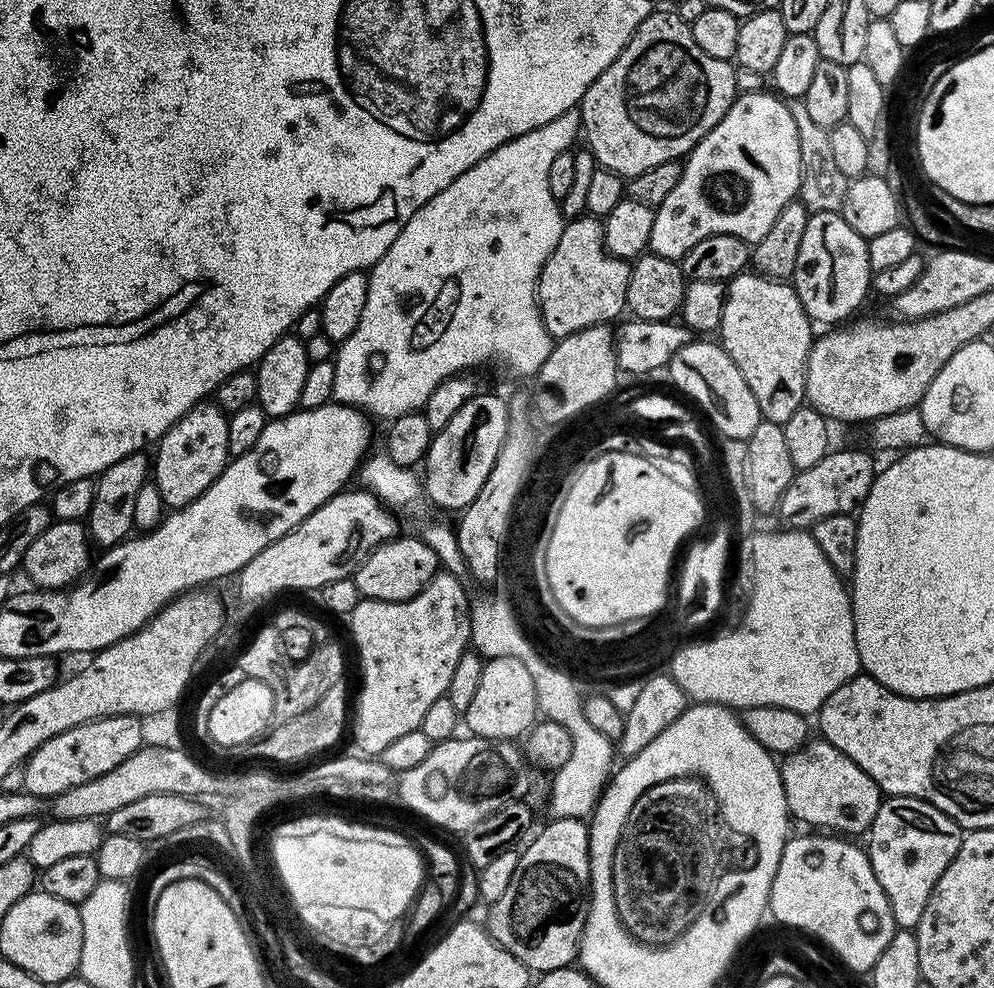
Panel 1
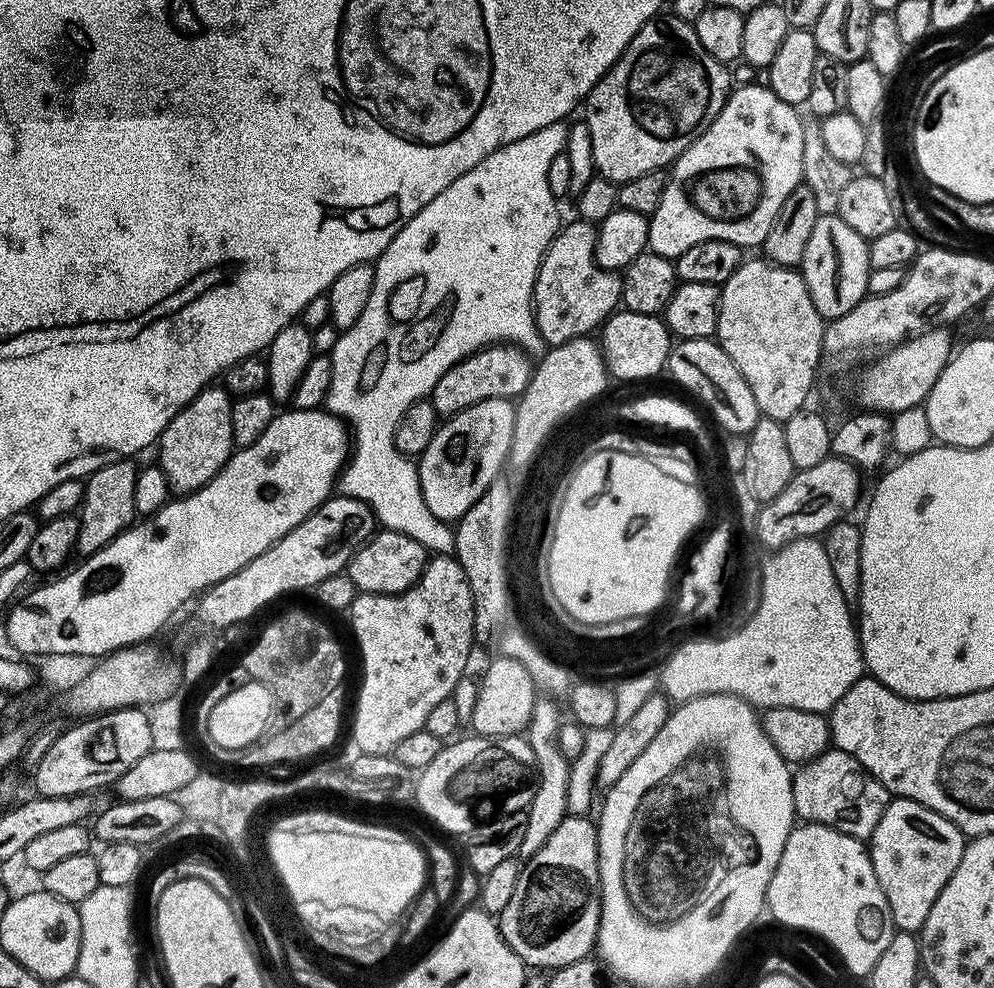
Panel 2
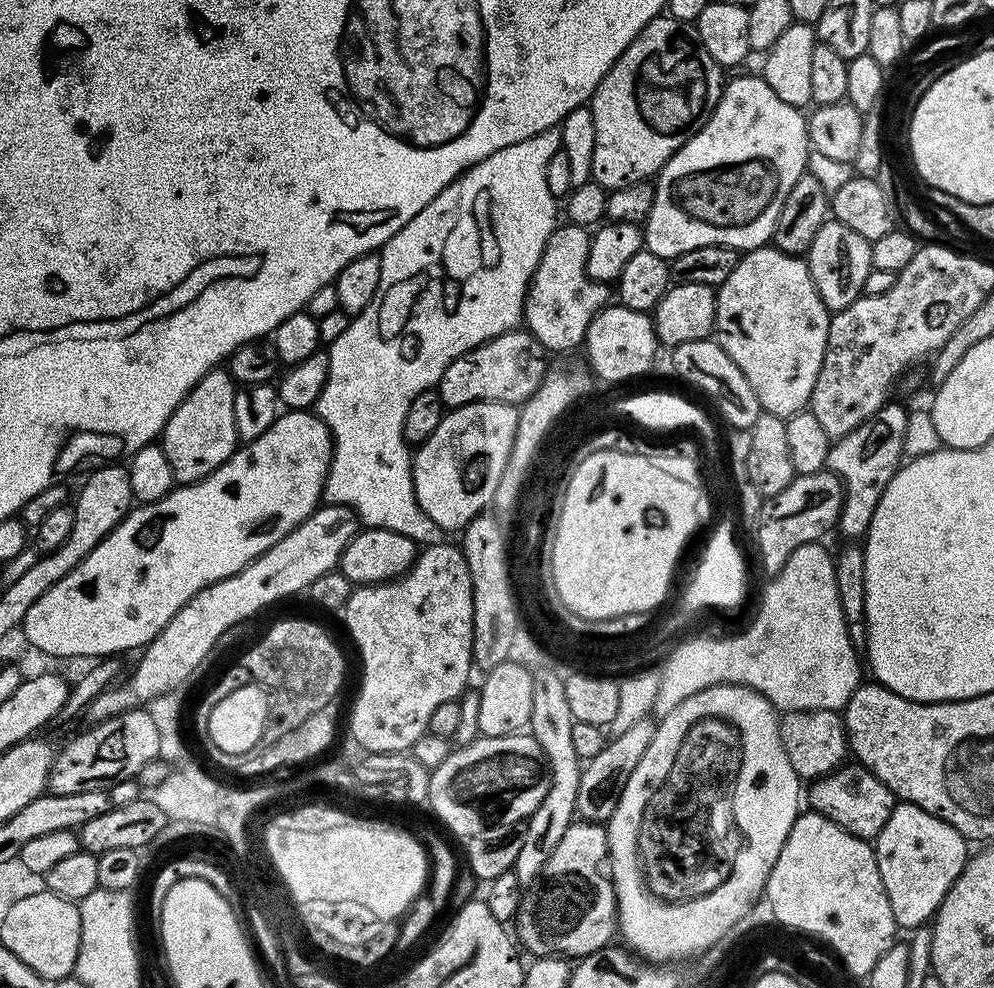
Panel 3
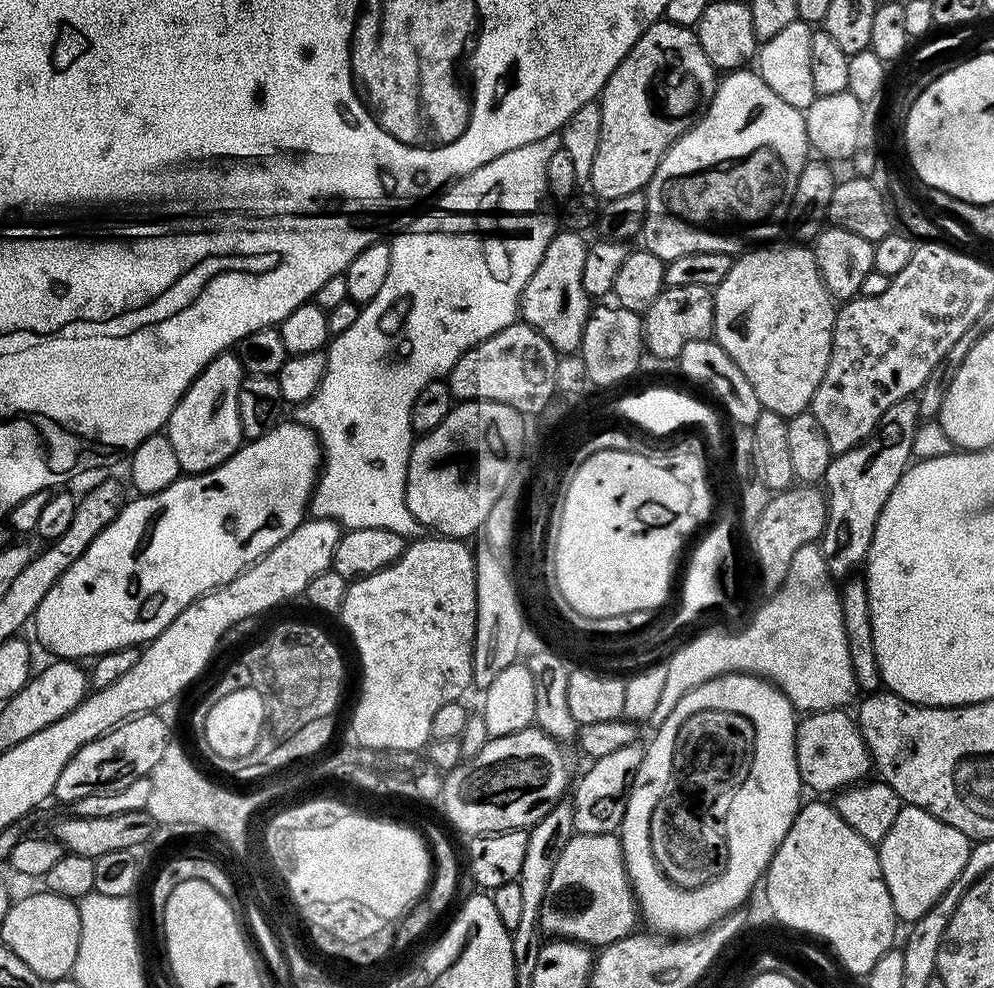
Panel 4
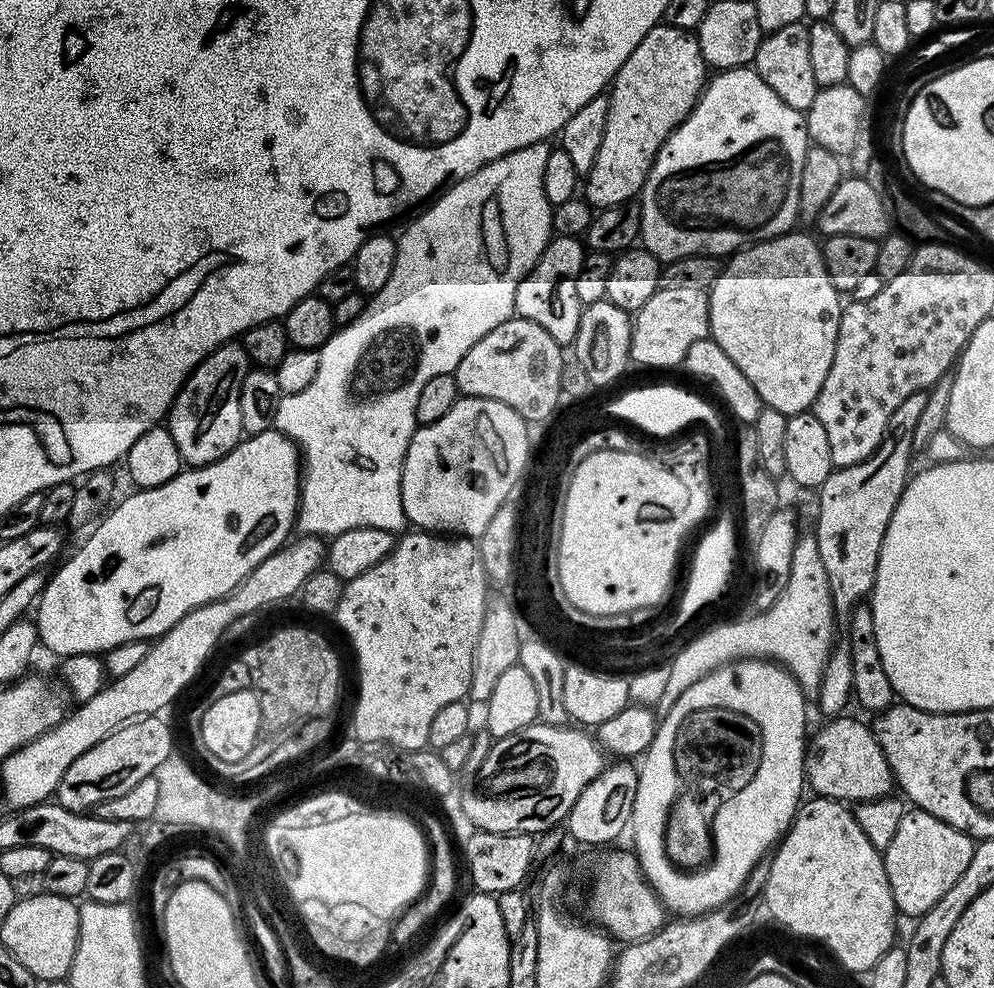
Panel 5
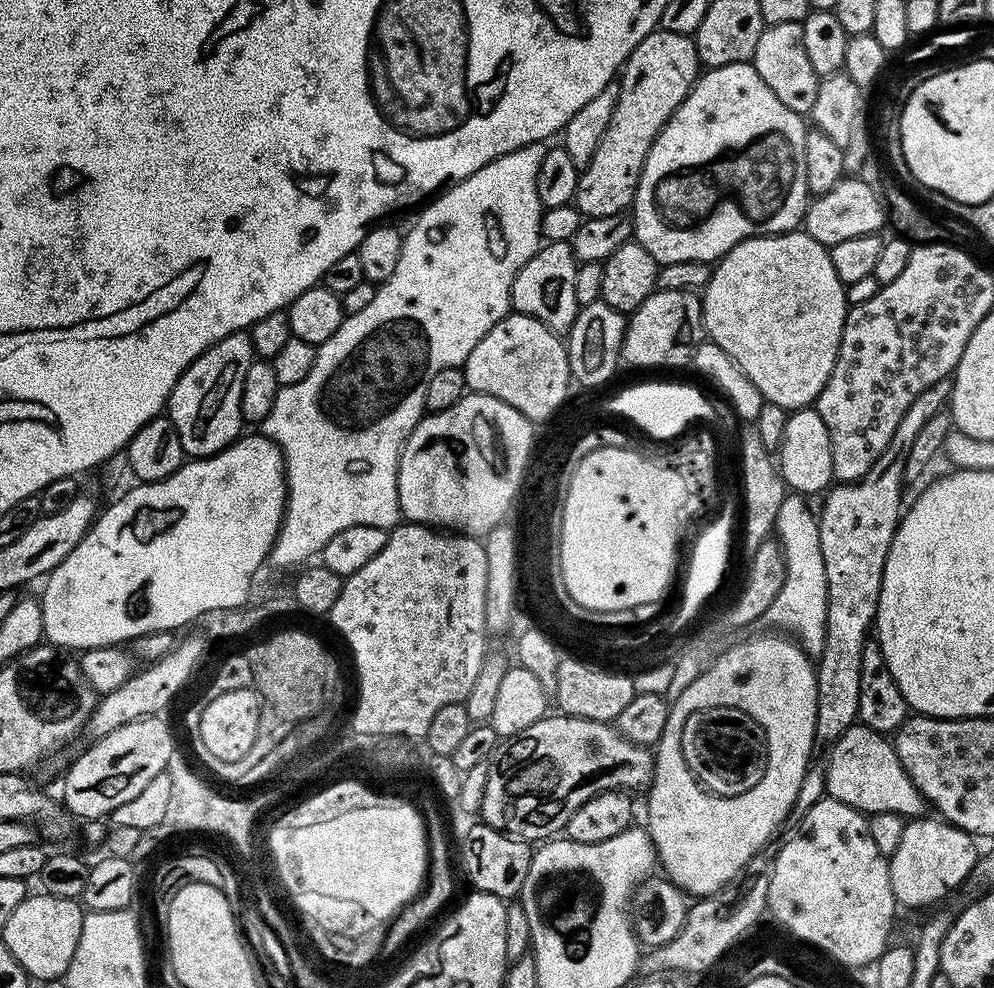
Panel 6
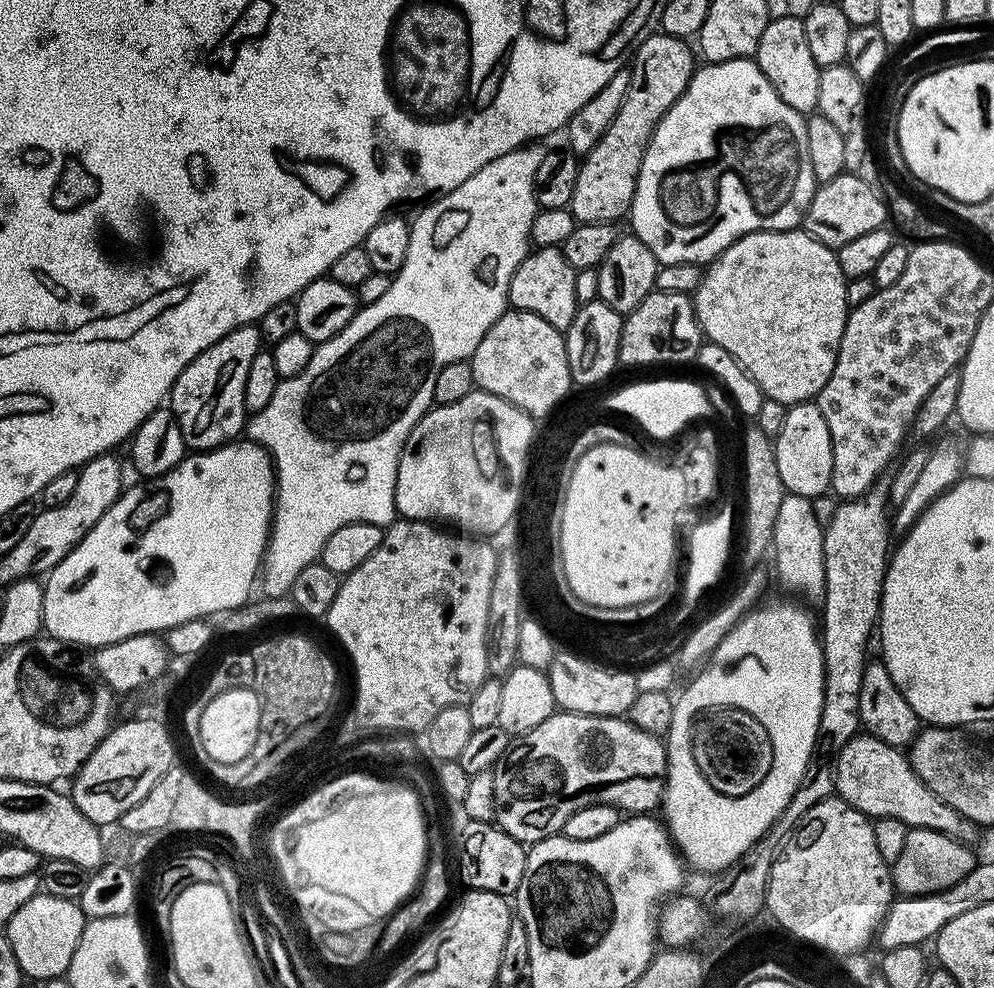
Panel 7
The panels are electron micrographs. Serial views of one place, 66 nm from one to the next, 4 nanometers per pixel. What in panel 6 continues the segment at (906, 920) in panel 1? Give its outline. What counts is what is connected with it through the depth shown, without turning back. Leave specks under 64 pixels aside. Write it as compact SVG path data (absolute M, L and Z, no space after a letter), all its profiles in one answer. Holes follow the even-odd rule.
M912 818L905 823L902 830L902 838L898 841L898 850L888 860L890 870L890 886L894 890L894 898L897 905L908 908L924 908L927 904L939 905L943 896L948 896L963 880L967 881L972 875L978 859L976 852L977 841L969 836L961 828L955 828L953 824L943 819L928 820L929 818Z

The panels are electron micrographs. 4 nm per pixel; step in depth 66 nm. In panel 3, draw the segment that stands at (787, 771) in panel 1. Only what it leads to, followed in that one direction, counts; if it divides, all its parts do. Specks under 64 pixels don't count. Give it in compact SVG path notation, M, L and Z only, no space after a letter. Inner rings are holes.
M848 762L835 768L830 774L811 781L806 792L806 800L810 803L811 811L820 812L830 818L842 830L854 834L860 840L875 841L877 834L886 826L890 814L898 803L896 795L883 784L868 768L859 762Z

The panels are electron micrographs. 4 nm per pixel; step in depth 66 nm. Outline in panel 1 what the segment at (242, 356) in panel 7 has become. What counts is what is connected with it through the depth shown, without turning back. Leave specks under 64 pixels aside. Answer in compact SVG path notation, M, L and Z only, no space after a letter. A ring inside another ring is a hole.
M201 402L160 437L154 448L154 483L158 494L162 494L165 509L185 508L223 474L230 459L226 446L227 425L228 416L216 403Z

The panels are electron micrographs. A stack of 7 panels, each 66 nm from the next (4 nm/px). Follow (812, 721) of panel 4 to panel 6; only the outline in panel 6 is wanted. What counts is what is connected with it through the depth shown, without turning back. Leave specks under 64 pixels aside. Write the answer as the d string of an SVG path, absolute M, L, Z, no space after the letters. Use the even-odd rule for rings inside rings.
M862 723L848 727L846 734L827 749L828 764L823 765L824 790L831 799L865 814L889 812L905 818L925 815L926 801L906 774L893 741L883 732L870 730Z

